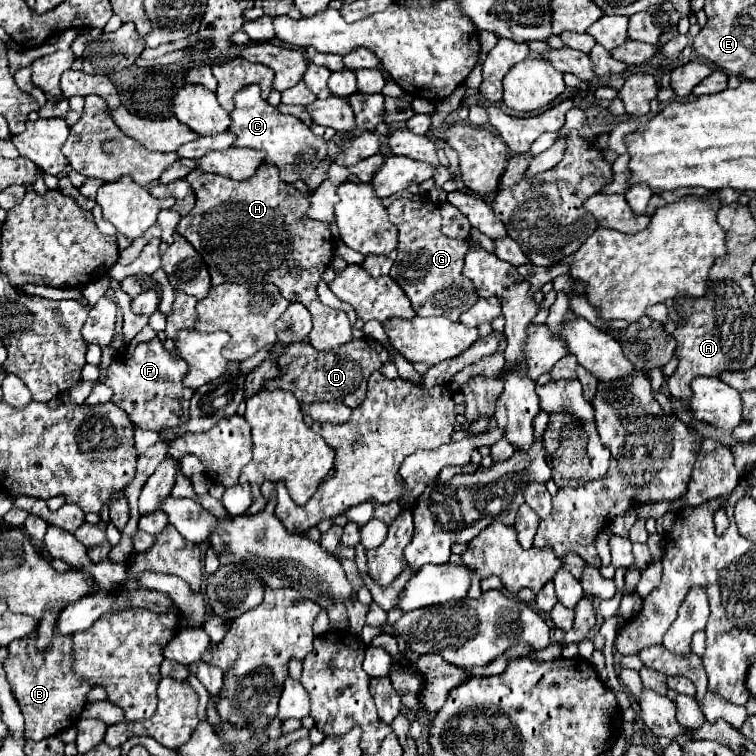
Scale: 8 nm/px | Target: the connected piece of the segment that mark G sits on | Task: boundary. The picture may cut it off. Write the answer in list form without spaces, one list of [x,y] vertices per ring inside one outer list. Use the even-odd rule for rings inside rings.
[[[396,197],[388,207],[388,215],[400,231],[398,257],[390,269],[390,277],[408,295],[416,315],[444,315],[452,321],[458,321],[458,317],[478,301],[474,283],[462,275],[464,251],[468,251],[468,243],[442,235],[440,207],[428,197],[422,197],[420,201]]]

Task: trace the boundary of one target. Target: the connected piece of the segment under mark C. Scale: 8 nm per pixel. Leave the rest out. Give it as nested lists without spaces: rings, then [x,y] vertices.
[[[248,85],[242,87],[234,95],[234,111],[230,113],[230,131],[238,137],[236,147],[250,147],[250,149],[262,149],[268,153],[268,163],[276,165],[282,177],[298,177],[306,179],[320,159],[326,155],[326,141],[322,137],[316,137],[298,117],[284,115],[276,107],[272,107],[268,101],[260,97],[260,87]]]

